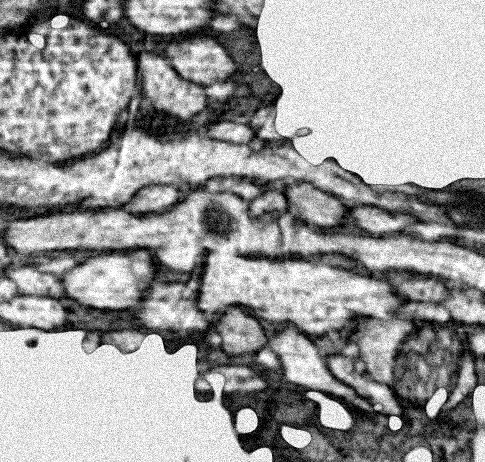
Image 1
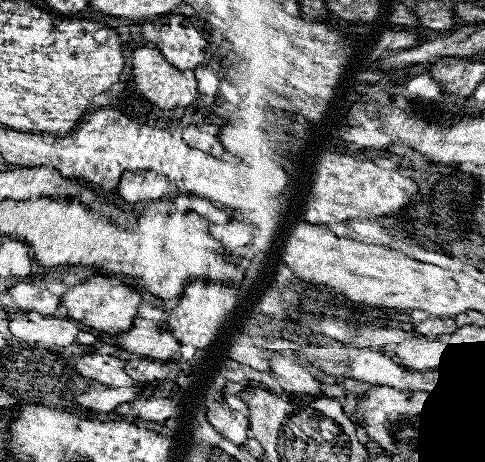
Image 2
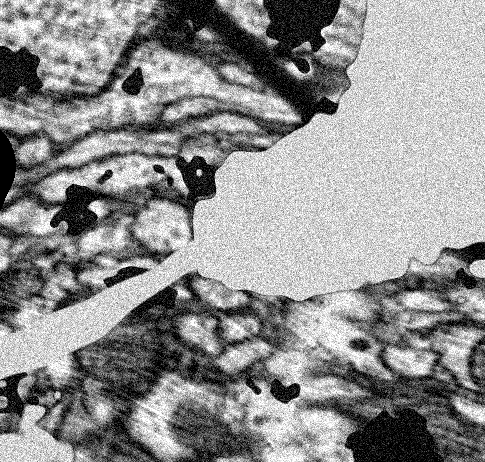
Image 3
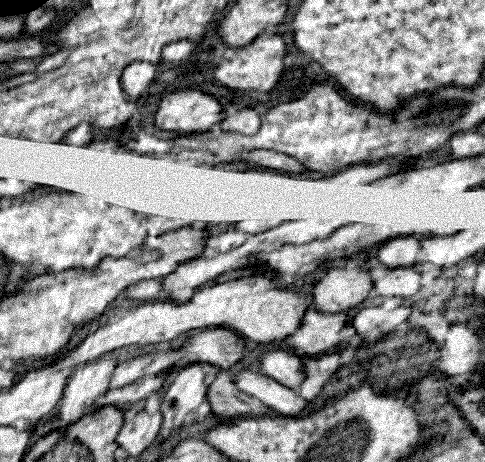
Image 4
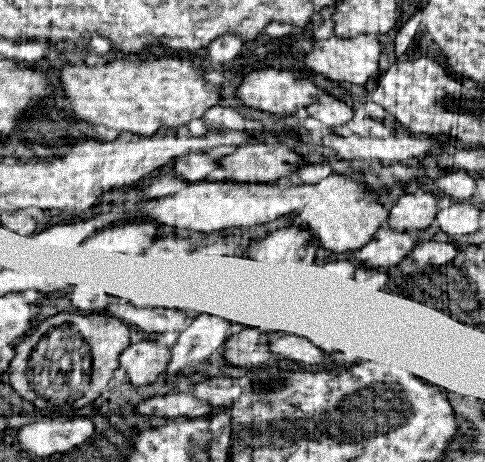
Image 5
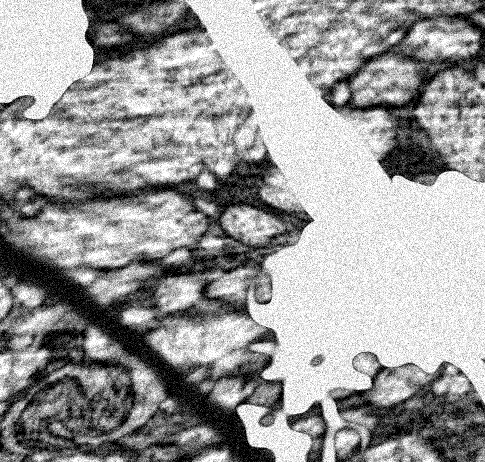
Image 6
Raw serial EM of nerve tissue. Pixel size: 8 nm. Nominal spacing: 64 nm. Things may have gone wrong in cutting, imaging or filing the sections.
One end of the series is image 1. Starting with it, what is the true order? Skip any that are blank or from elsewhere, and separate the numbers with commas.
1, 2, 3, 4, 5, 6

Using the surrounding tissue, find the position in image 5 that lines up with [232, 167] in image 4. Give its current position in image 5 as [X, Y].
[308, 147]

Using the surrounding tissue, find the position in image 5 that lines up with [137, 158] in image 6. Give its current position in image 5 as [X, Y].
[166, 26]

